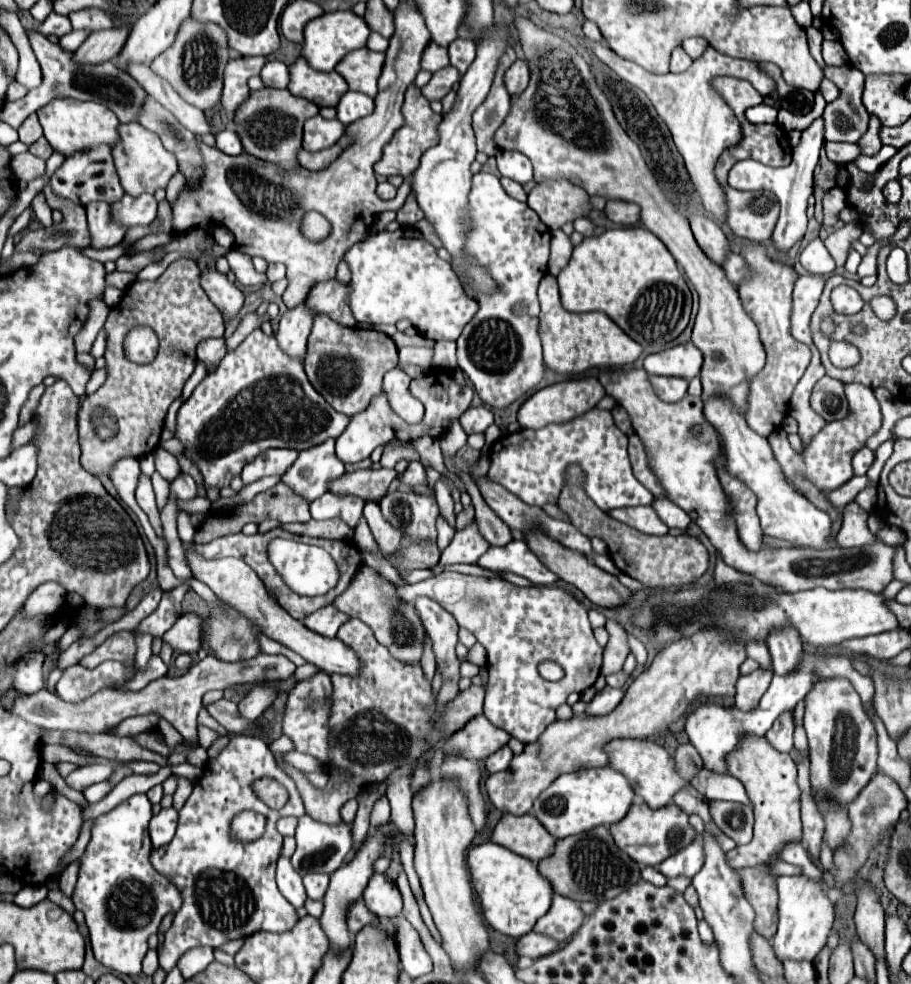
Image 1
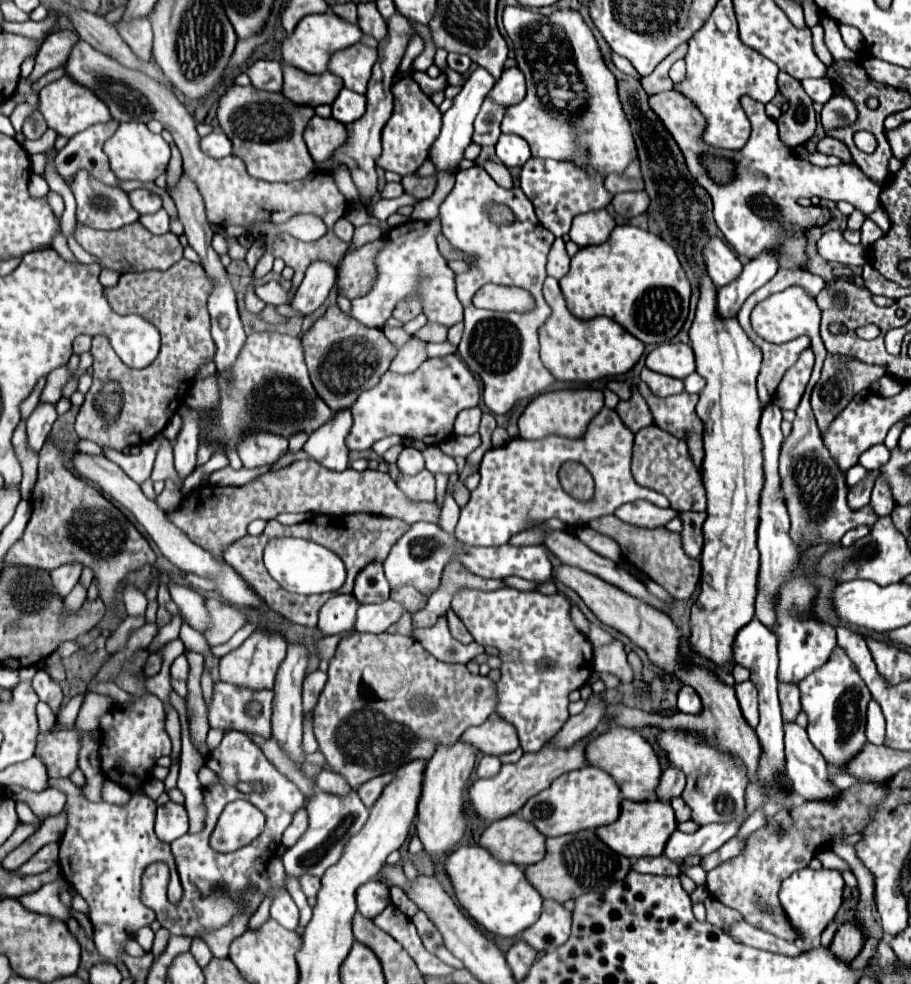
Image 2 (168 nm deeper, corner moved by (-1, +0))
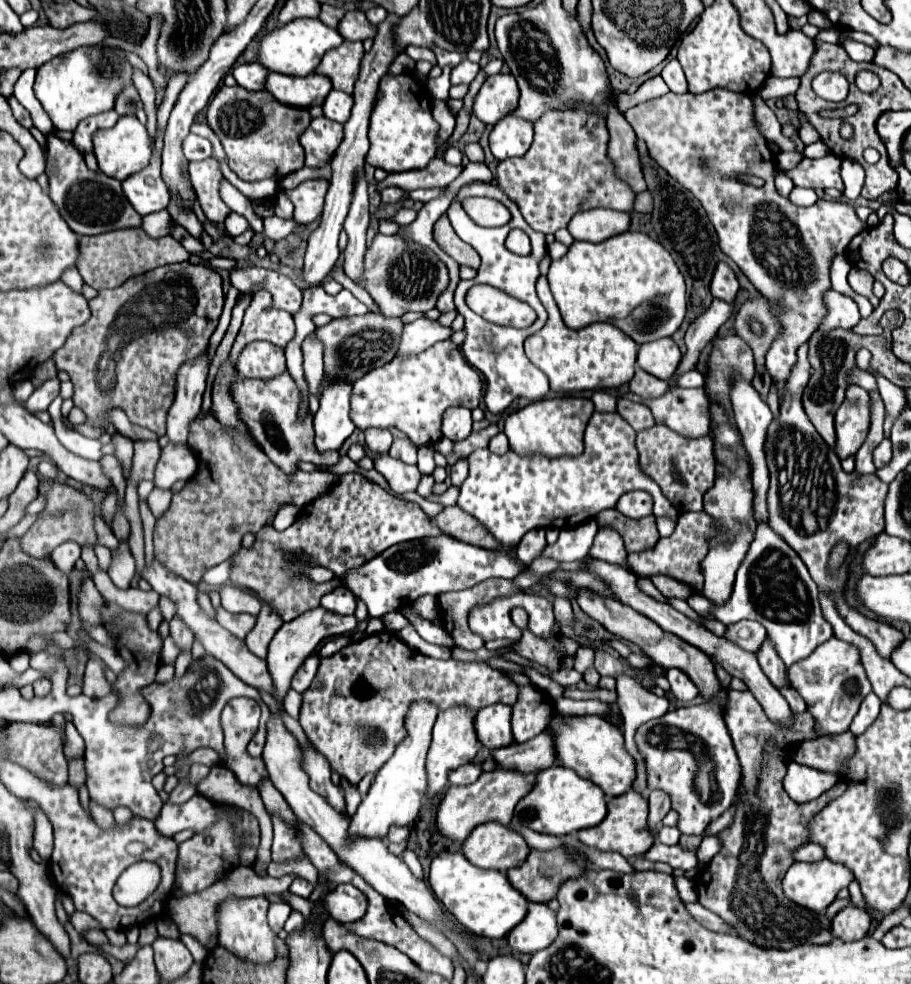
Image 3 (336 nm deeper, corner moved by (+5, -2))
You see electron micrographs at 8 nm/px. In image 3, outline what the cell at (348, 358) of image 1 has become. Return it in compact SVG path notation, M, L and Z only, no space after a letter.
M366 313L362 317L332 319L328 325L318 327L316 333L324 343L324 373L328 379L356 381L364 377L372 367L382 367L394 359L404 321L400 317L388 319L380 313Z

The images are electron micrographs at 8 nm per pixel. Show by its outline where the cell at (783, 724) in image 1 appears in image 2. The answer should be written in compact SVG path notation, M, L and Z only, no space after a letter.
M778 683L778 693L780 693L780 707L782 707L784 723L796 721L796 715L800 713L800 691L798 691L798 687Z

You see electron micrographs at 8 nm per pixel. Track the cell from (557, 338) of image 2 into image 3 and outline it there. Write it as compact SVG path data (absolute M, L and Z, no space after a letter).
M540 277L536 283L538 297L548 311L546 325L530 335L524 343L526 355L540 371L544 371L550 379L550 389L554 393L572 393L572 391L586 391L586 389L614 389L628 383L634 375L636 365L636 351L638 345L628 339L618 327L610 323L592 323L584 329L570 329L562 323L560 309L550 293L546 277Z

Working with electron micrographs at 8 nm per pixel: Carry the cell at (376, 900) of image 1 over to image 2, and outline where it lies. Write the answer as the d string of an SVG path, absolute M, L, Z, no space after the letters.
M370 881L358 889L356 901L358 901L358 911L364 917L374 919L378 913L382 913L382 909L386 909L386 905L390 905L390 893L384 883Z

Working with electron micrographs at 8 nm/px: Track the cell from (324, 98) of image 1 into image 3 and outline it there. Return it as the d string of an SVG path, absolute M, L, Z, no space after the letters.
M268 73L266 89L284 105L308 109L324 103L326 95L332 91L332 83L328 77L318 73L310 73L308 77Z

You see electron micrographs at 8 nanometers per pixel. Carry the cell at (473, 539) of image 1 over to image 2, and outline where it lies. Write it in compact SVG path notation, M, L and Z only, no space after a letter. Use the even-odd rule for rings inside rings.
M604 407L588 425L580 439L568 439L550 435L544 439L522 439L514 437L508 445L490 449L480 463L480 485L472 491L468 505L460 513L456 527L456 537L470 547L490 547L504 545L508 539L530 521L548 521L558 517L566 525L582 527L590 519L614 513L620 505L632 501L650 501L658 507L668 507L668 499L656 491L640 487L630 473L634 433L626 429L622 419L614 409ZM564 461L584 463L592 473L596 489L590 503L580 503L572 499L558 481L558 469Z

